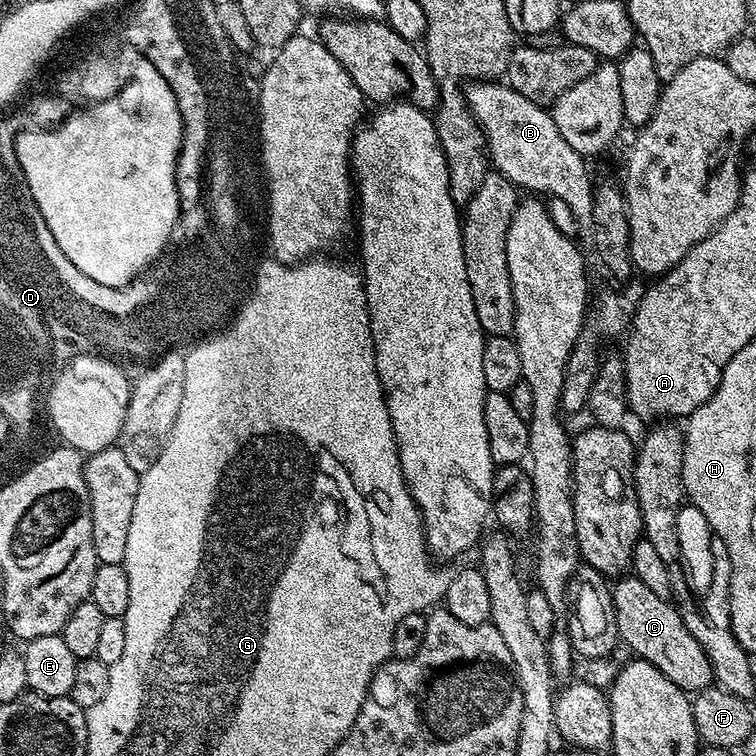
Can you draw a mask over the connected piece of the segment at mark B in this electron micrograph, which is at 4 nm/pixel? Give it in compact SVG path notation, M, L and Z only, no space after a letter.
M469 81L463 87L464 93L464 100L467 102L468 109L472 112L472 116L475 120L479 123L481 130L483 131L484 136L487 139L488 144L488 155L491 162L491 165L500 173L503 174L504 177L507 178L512 184L515 184L519 189L524 190L524 188L528 190L536 190L538 194L544 194L540 192L548 192L551 197L558 197L561 198L563 202L570 207L570 210L573 211L573 215L575 220L578 222L578 232L576 235L577 247L582 254L583 262L584 262L584 269L586 270L587 278L590 282L596 280L596 272L599 273L601 269L601 259L599 257L598 248L595 246L595 239L594 239L594 218L593 218L593 194L595 192L594 189L594 182L590 180L590 174L586 170L587 161L585 157L578 154L577 151L571 149L569 145L567 145L565 138L563 138L562 134L558 131L558 126L554 125L554 120L552 118L551 111L546 109L543 105L538 103L534 103L530 101L530 98L525 98L522 94L518 94L517 91L509 87L507 84L503 84L497 81Z

